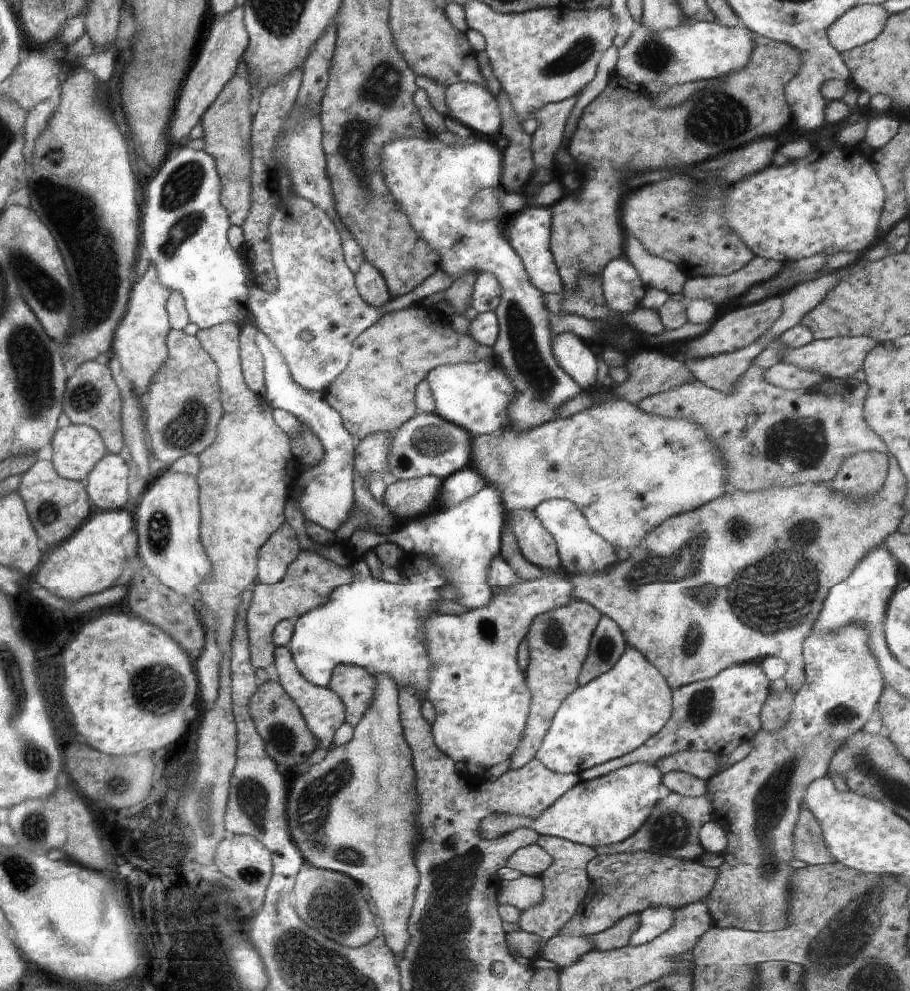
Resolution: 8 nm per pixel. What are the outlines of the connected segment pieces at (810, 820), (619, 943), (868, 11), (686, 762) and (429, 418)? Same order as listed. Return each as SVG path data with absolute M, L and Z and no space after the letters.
M806 804L800 806L798 822L794 828L794 856L796 860L809 865L824 865L834 861L826 850L822 828Z
M634 913L620 919L612 928L600 932L599 935L588 936L588 940L592 940L595 950L612 950L626 947L627 944L630 944L632 932L638 930L639 924L640 913Z
M862 4L848 9L828 27L829 43L841 54L852 51L874 40L884 30L888 17L880 4Z
M686 750L686 752L678 752L662 758L656 767L662 774L670 771L684 771L707 781L732 766L724 762L722 757L708 751Z
M436 412L413 416L394 434L388 452L388 475L392 480L408 480L430 475L444 481L472 463L473 435L458 424L444 420Z

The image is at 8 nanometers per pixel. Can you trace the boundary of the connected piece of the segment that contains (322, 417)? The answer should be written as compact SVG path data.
M260 329L256 332L256 346L262 352L264 362L264 384L266 392L264 396L271 406L283 408L291 412L298 418L308 430L320 440L324 449L322 462L314 468L301 466L300 476L296 476L293 489L290 491L292 500L295 499L300 511L306 520L322 526L324 530L335 532L346 522L348 512L354 505L354 474L352 460L354 460L355 438L350 436L350 432L344 428L341 416L328 404L328 397L316 392L308 392L300 388L292 378L290 378L290 368L284 360L284 356L278 352L268 336Z

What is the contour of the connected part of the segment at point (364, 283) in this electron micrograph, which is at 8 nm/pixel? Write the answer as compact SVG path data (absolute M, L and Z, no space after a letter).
M364 261L360 270L355 274L355 284L362 300L370 306L382 310L390 302L391 294L386 286L384 276L374 264Z

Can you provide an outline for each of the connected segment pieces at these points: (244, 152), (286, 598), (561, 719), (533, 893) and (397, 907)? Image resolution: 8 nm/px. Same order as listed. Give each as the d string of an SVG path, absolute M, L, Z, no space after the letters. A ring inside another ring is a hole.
M240 61L236 74L220 91L212 106L202 116L204 128L204 152L208 152L216 160L216 170L222 182L220 202L228 213L230 224L242 228L244 220L252 208L253 184L250 184L252 169L252 121L249 109L252 96L252 84L246 61Z
M301 550L296 560L288 566L284 578L276 584L258 583L251 587L252 598L247 612L247 632L250 658L254 669L267 668L274 662L275 644L272 640L274 627L282 620L295 620L297 617L328 602L330 594L342 584L352 582L350 564L339 566L330 561L318 550Z
M627 646L608 672L586 686L575 688L570 696L566 696L566 700L556 710L535 758L552 772L579 775L593 766L632 752L664 728L672 712L672 692L664 676L636 648Z
M521 874L512 881L502 881L498 893L500 905L512 905L522 913L544 898L544 884L539 876Z
M375 674L376 676L376 692L372 694L374 700L370 704L370 708L366 710L366 714L362 716L362 720L354 727L354 734L352 739L340 746L330 746L328 748L328 756L318 764L308 765L306 770L297 774L295 783L288 791L288 798L286 802L286 816L290 822L290 832L294 836L294 842L298 844L302 856L312 858L312 866L320 866L326 870L336 870L338 873L345 874L356 880L361 886L368 886L371 896L371 907L374 909L374 915L380 925L380 934L384 938L384 942L388 948L396 954L396 956L403 957L404 950L408 946L408 929L407 921L411 914L412 906L414 906L415 892L419 884L419 872L416 868L416 860L414 860L414 852L416 852L416 842L418 842L418 832L420 826L414 818L416 812L416 804L418 804L418 792L416 788L416 776L414 776L414 766L412 766L412 752L402 732L401 720L399 718L399 702L398 689L396 682L392 680L392 676L384 676L384 674Z

